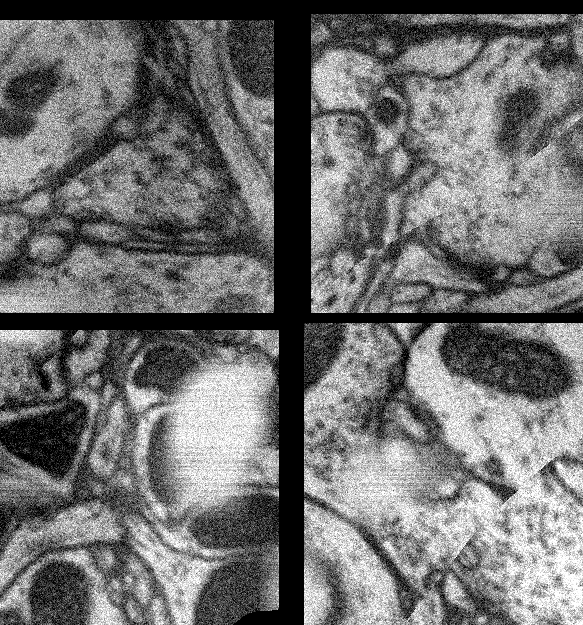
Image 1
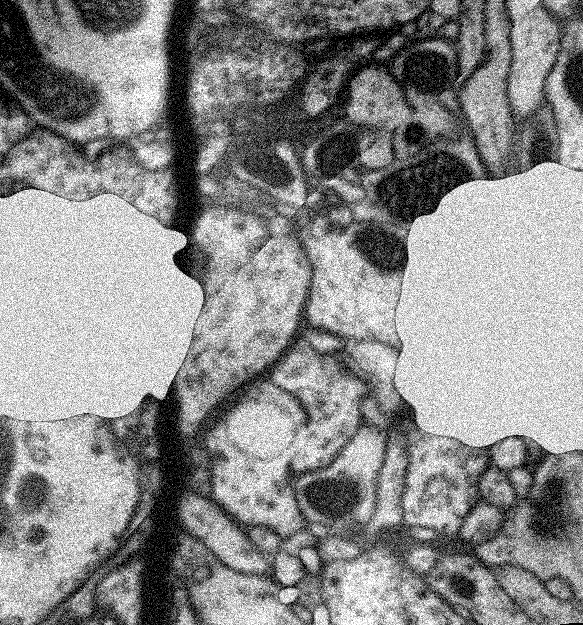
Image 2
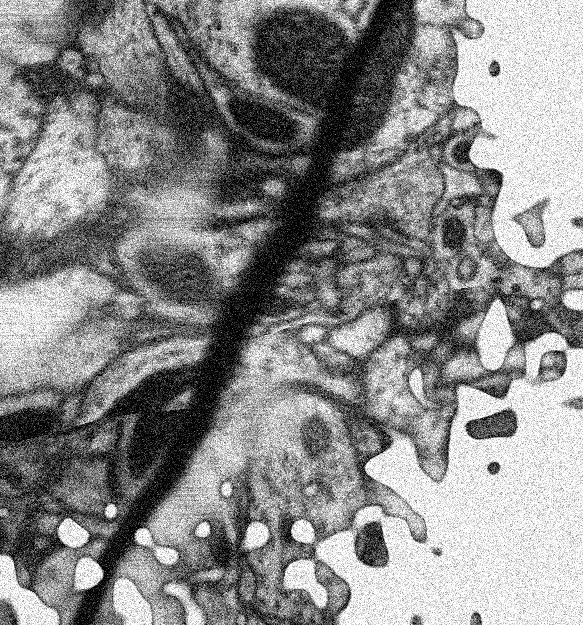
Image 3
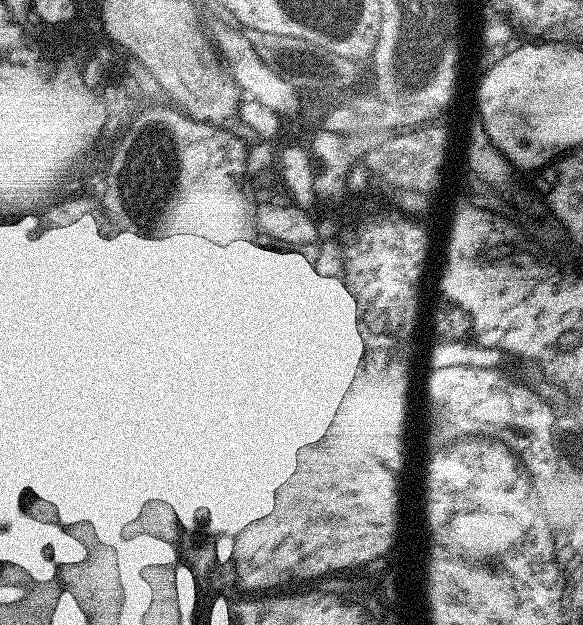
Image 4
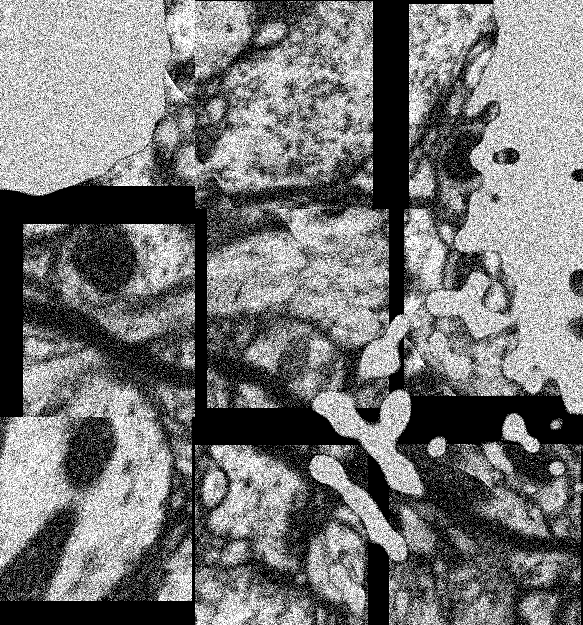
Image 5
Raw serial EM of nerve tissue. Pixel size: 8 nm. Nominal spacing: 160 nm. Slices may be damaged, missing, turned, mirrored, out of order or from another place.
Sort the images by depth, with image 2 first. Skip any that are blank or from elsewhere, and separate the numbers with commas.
2, 1, 5, 3, 4

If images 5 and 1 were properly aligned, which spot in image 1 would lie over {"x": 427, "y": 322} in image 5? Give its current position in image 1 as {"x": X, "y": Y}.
{"x": 11, "y": 416}

